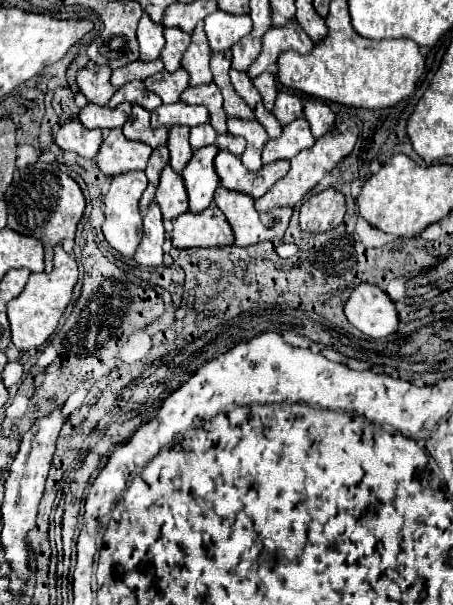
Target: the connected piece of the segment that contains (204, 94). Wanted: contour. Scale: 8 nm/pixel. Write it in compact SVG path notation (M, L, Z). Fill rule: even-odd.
M211 82L211 84L201 84L201 86L189 86L183 90L181 100L187 104L203 104L209 110L209 124L215 128L217 134L227 132L227 114L223 112L223 98L221 90Z

